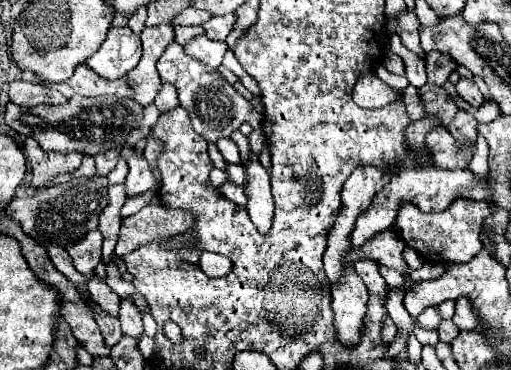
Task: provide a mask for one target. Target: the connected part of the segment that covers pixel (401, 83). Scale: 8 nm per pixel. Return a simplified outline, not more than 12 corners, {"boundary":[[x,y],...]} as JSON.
{"boundary":[[379,64],[377,76],[391,88],[403,92],[407,88],[407,78],[391,74]]}

